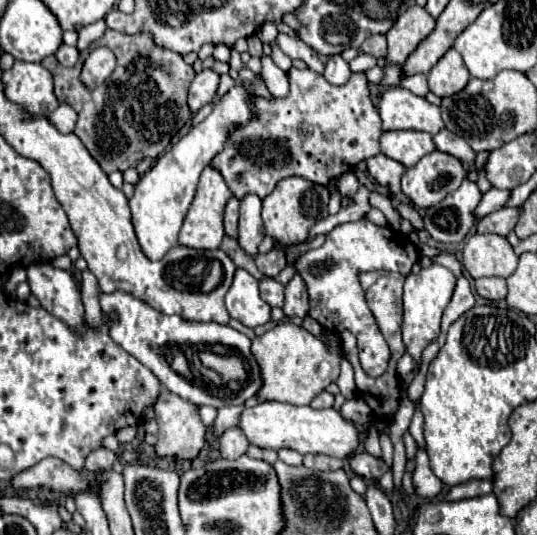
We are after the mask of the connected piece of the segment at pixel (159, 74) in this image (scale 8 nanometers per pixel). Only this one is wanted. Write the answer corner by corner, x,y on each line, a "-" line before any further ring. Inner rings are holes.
105,30
99,40
81,52
75,66
65,68
55,56
47,56
41,64
51,70
55,78
55,94
59,102
73,106
79,114
75,134
83,140
91,156
107,174
137,166
137,162
145,156
157,158
169,146
173,134
177,134
185,126
187,118
191,118
187,90
195,76
193,66
185,64
179,54
157,46
149,32
129,36
115,30
-
99,46
113,50
117,56
117,68
101,86
87,90
79,82
79,72
89,52

